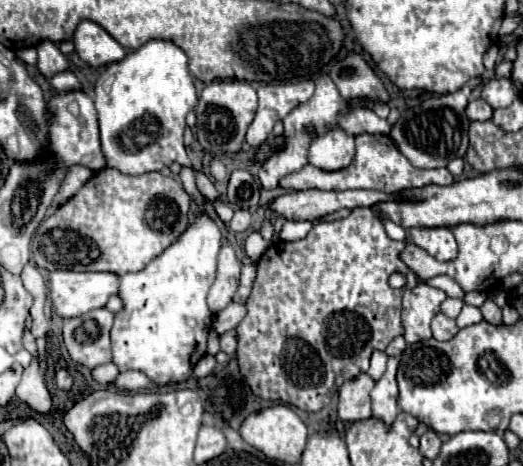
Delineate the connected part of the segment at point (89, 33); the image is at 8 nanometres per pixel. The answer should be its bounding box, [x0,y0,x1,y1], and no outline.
[73,21,125,67]

